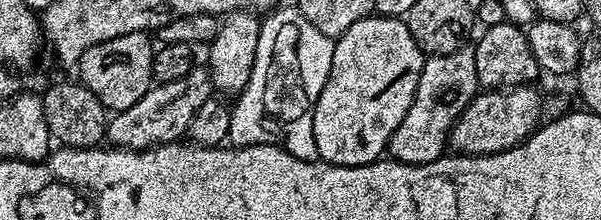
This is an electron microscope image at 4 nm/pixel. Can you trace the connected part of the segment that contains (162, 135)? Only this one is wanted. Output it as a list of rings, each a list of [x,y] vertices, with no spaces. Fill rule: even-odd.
[[[195,65],[180,80],[151,85],[150,90],[132,108],[117,111],[107,121],[106,138],[114,148],[127,150],[148,150],[152,146],[167,146],[169,142],[179,141],[189,131],[192,116],[200,112],[200,108],[212,96],[210,71],[205,65]]]

